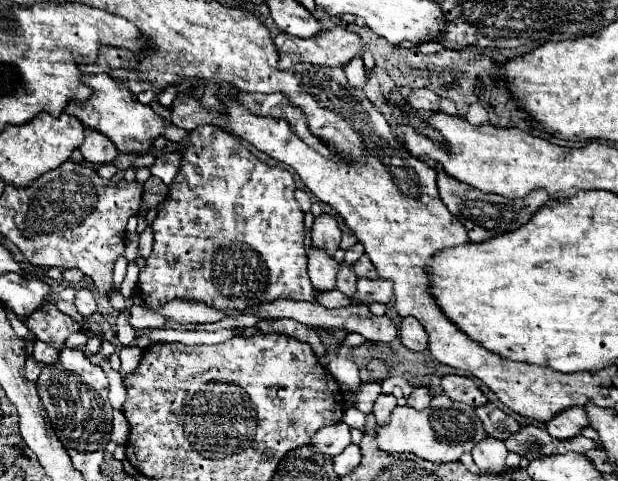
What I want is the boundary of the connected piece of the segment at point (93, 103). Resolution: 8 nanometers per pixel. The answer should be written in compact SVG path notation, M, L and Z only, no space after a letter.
M84 75L84 81L94 89L92 97L82 105L70 103L66 113L74 115L86 129L100 131L102 135L112 139L120 153L146 153L158 137L166 137L170 143L182 143L188 137L184 129L178 129L176 125L160 119L150 105L142 105L140 101L136 101L126 89L126 83L118 85L118 81L108 75Z

